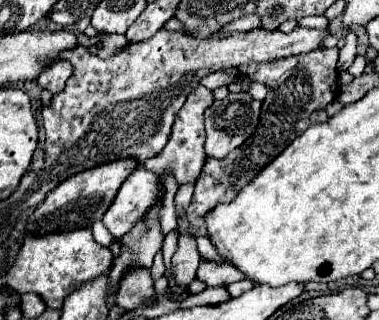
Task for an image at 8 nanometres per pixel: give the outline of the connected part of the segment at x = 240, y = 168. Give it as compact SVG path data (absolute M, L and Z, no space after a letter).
M321 47L300 57L292 55L268 63L244 63L236 69L240 75L248 75L252 81L264 83L268 87L268 95L264 99L258 129L254 135L224 159L206 159L206 165L196 181L192 203L188 207L192 235L208 237L204 221L206 213L212 211L218 203L230 203L236 199L242 185L250 183L256 173L260 173L270 161L274 161L274 157L282 153L282 149L286 149L300 133L310 127L310 113L324 109L338 95L338 47Z

